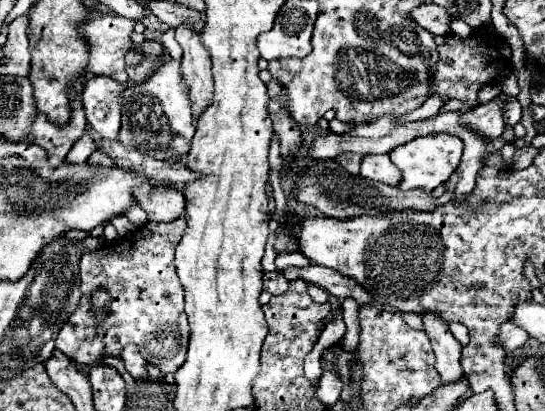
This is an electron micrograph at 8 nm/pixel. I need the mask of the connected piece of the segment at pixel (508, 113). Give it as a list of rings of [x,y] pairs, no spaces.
[[[507,96],[505,104],[503,104],[503,120],[507,126],[515,126],[521,120],[521,104],[517,98],[509,100],[509,96]]]

